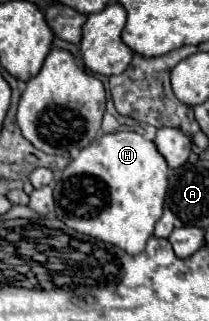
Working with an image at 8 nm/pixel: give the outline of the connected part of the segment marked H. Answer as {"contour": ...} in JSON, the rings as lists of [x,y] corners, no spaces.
{"contour":[[[121,130],[101,134],[73,158],[55,184],[55,214],[69,228],[123,248],[127,254],[145,250],[163,214],[169,166],[153,140]]]}

